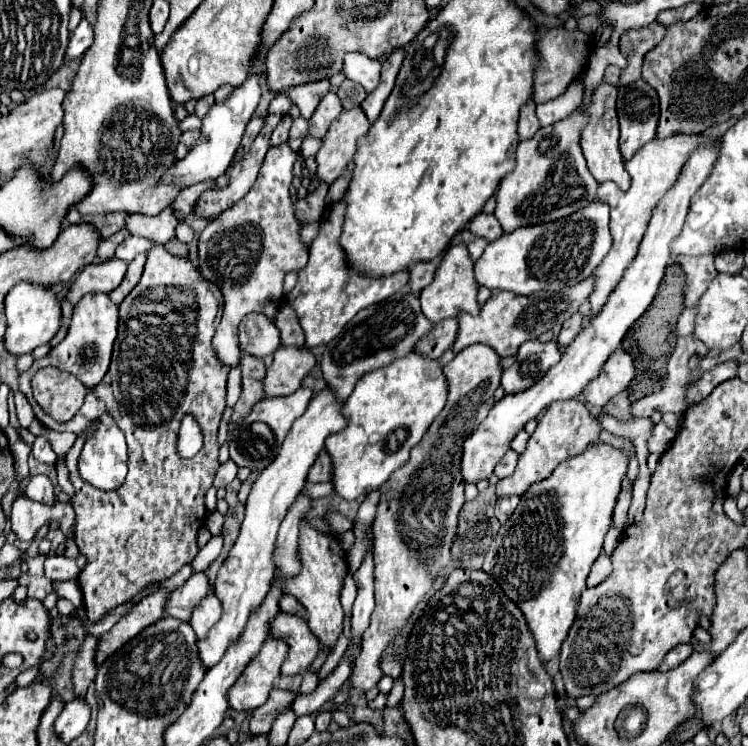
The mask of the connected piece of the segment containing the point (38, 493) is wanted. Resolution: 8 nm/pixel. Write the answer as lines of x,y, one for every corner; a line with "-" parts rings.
33,475
25,487
25,497
45,503
45,505
55,505
55,495
53,495
53,485
47,475

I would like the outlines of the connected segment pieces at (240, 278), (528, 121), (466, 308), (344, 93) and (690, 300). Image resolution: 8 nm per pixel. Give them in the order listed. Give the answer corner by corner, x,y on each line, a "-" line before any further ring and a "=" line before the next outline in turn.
287,143
279,145
279,147
271,147
265,155
265,161
261,165
259,177
255,181
255,185
251,187
251,191
237,201
233,207
229,207
227,211
223,211
217,219
209,221
209,225
203,229
201,237
199,237
199,273
203,279
213,281
221,293
223,293
223,317
221,323
215,331
213,337
213,349
217,359
227,365
229,369
239,365
241,353
237,353
237,325
239,321
253,311
263,313
269,319
275,319
277,315
277,301
281,305
281,297
283,297
283,279
287,273
291,271
301,271
307,265
307,257
309,257
309,249
301,243
299,237
299,229
301,223
297,221
297,217
293,215
293,203
291,203
291,181
293,181
293,163
297,159
297,153
291,151
291,147
=
529,99
523,107
521,107
521,117
519,117
519,139
529,139
539,131
539,121
535,115
535,101
=
459,243
459,245
453,245
437,273
435,273
435,279
431,285
427,285
421,295
419,295
419,301
421,301
421,309
425,313
425,317
431,321
431,323
439,323
443,319
449,319
449,317
457,317
459,313
469,313
469,315
477,315
479,313
479,305
477,305
477,281
473,277
473,261
469,257
469,251
467,251
467,245
465,243
=
343,81
337,89
337,95
343,103
343,109
353,109
353,107
359,107
359,103
367,97
365,89
361,89
361,85
353,85
353,81
=
681,257
681,267
685,273
685,309
695,307
705,289
709,287
709,281
717,275
713,257

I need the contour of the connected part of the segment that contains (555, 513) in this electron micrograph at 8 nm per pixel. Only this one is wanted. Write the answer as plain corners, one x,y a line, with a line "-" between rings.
607,443
589,445
585,453
571,457
561,463
551,477
531,485
529,491
521,497
519,507
513,511
509,521
505,521
489,545
483,561
483,571
489,573
503,589
507,597
523,611
527,627
535,639
539,659
547,663
553,659
569,633
569,627
575,621
575,607
581,591
585,589
585,579
591,571
591,565
603,549
603,537
613,523
613,507
621,491
621,479
627,473
627,455

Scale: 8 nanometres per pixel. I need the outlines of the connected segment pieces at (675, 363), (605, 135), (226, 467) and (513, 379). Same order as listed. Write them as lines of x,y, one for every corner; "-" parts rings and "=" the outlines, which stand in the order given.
693,335
687,337
679,337
673,355
667,361
667,377
666,384
661,391
653,393
635,401
631,405
631,417
639,419
639,417
651,417
653,411
659,413
683,413
687,409
685,401
683,401
683,393
687,391
689,384
689,375
687,375
687,361
693,353
699,355
707,355
709,349
701,349
701,341
=
601,81
589,103
581,103
577,109
585,109
585,113
589,115
589,121
587,125
581,129
581,149
583,149
583,155
587,159
587,167
591,171
591,175
595,177
597,183
603,183
603,181
613,181
617,183
617,187
621,191
627,191
629,185
631,185
631,177
625,169
625,163
621,159
621,153
619,153
619,123
617,123
617,109
615,109
615,101
617,101
617,87
607,83
607,81
=
227,461
227,463
223,463
223,465
217,469
213,485
215,485
217,489
219,489
219,487
227,487
235,477
237,477
237,465
233,465
233,461
=
525,341
517,355
515,363
509,369
503,369
501,387
505,393
519,393
535,385
545,377
549,367
561,359
557,351
557,343
541,343
541,341

